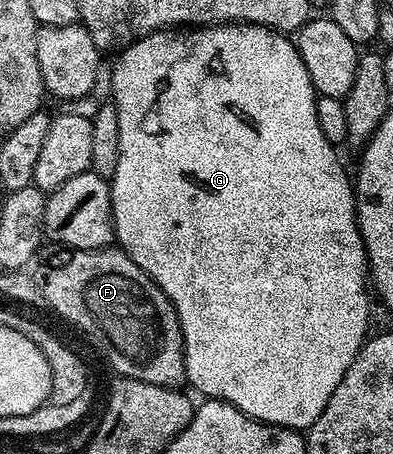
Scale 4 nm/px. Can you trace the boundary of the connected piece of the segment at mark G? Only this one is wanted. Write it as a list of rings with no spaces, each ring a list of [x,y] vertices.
[[[230,23],[227,25],[203,25],[200,27],[170,27],[155,29],[147,36],[132,41],[128,47],[116,54],[117,62],[113,65],[113,97],[111,104],[119,115],[119,163],[115,175],[111,179],[111,207],[113,208],[113,227],[116,244],[130,259],[135,262],[144,273],[152,279],[167,295],[167,299],[175,307],[179,327],[183,331],[183,347],[185,348],[185,381],[193,384],[205,399],[226,401],[239,411],[243,411],[251,419],[262,421],[268,425],[278,425],[284,429],[307,431],[323,415],[323,407],[327,407],[327,399],[339,387],[339,379],[347,375],[347,367],[355,359],[367,340],[369,329],[369,293],[371,297],[371,274],[369,259],[365,255],[365,244],[361,238],[361,231],[357,228],[357,199],[355,185],[345,174],[345,165],[337,158],[338,150],[323,135],[319,127],[319,119],[315,116],[315,103],[319,96],[311,83],[311,75],[307,75],[307,67],[303,67],[303,59],[299,55],[296,44],[286,34],[278,33],[276,29],[268,29],[262,25],[247,25],[244,23]]]

